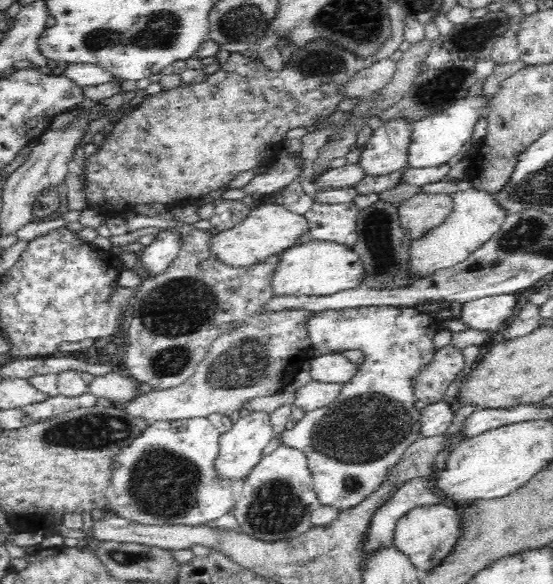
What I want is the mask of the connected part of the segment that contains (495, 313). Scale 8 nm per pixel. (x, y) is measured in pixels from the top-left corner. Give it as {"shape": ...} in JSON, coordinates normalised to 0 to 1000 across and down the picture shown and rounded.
{"shape":[[[931,502],[863,510],[834,522],[834,548],[854,563],[895,570],[924,548],[933,521],[937,507]]]}

